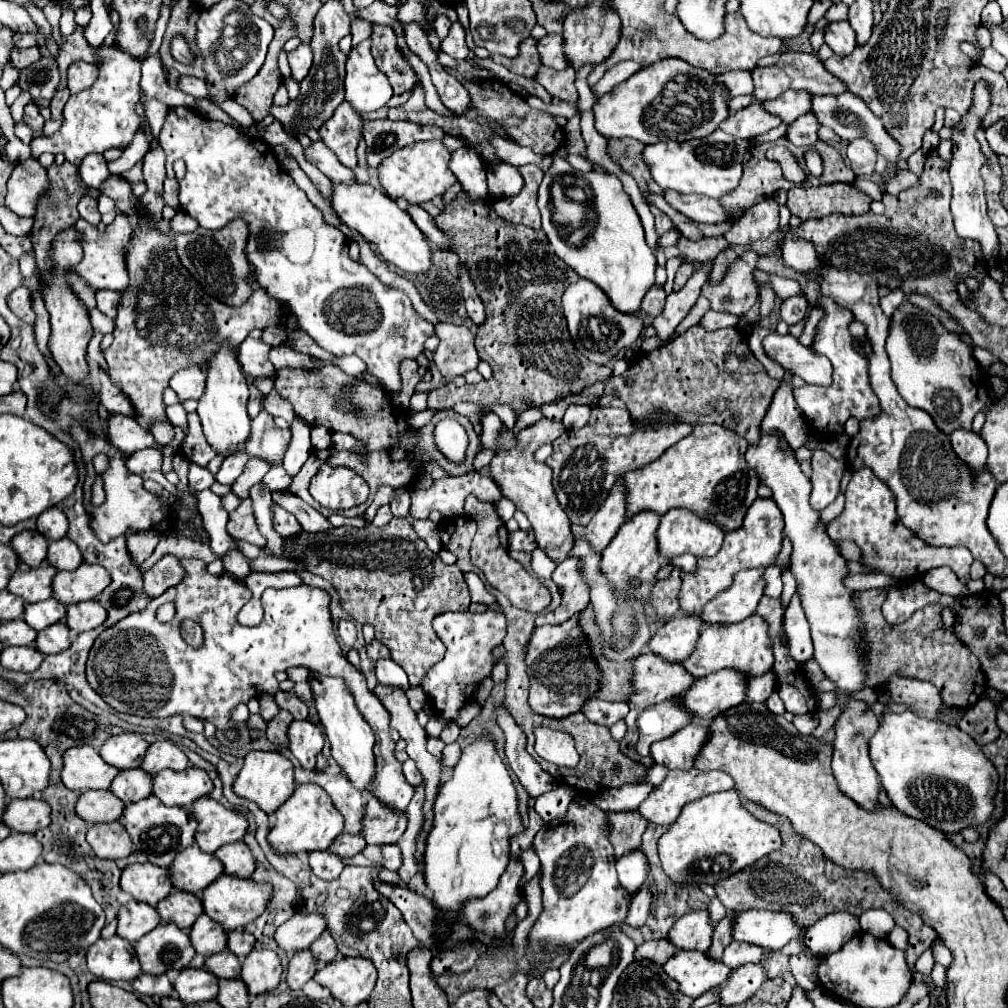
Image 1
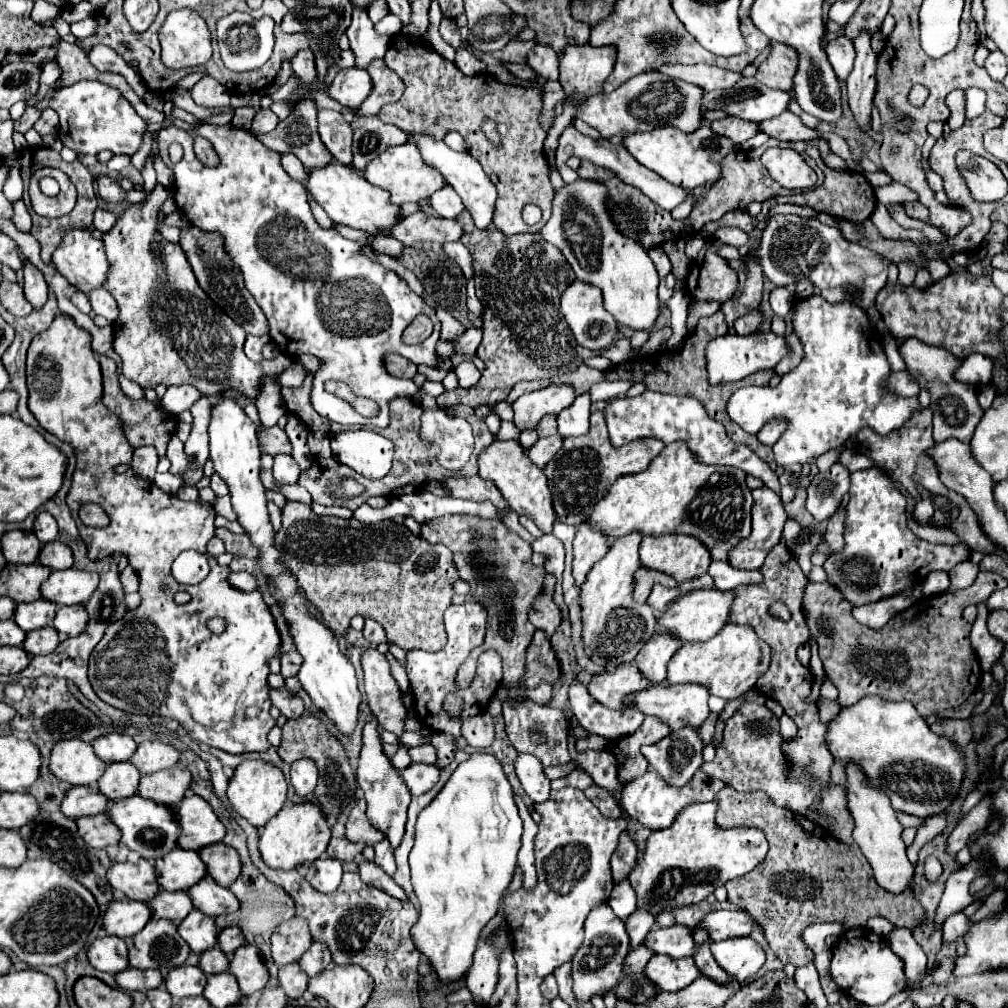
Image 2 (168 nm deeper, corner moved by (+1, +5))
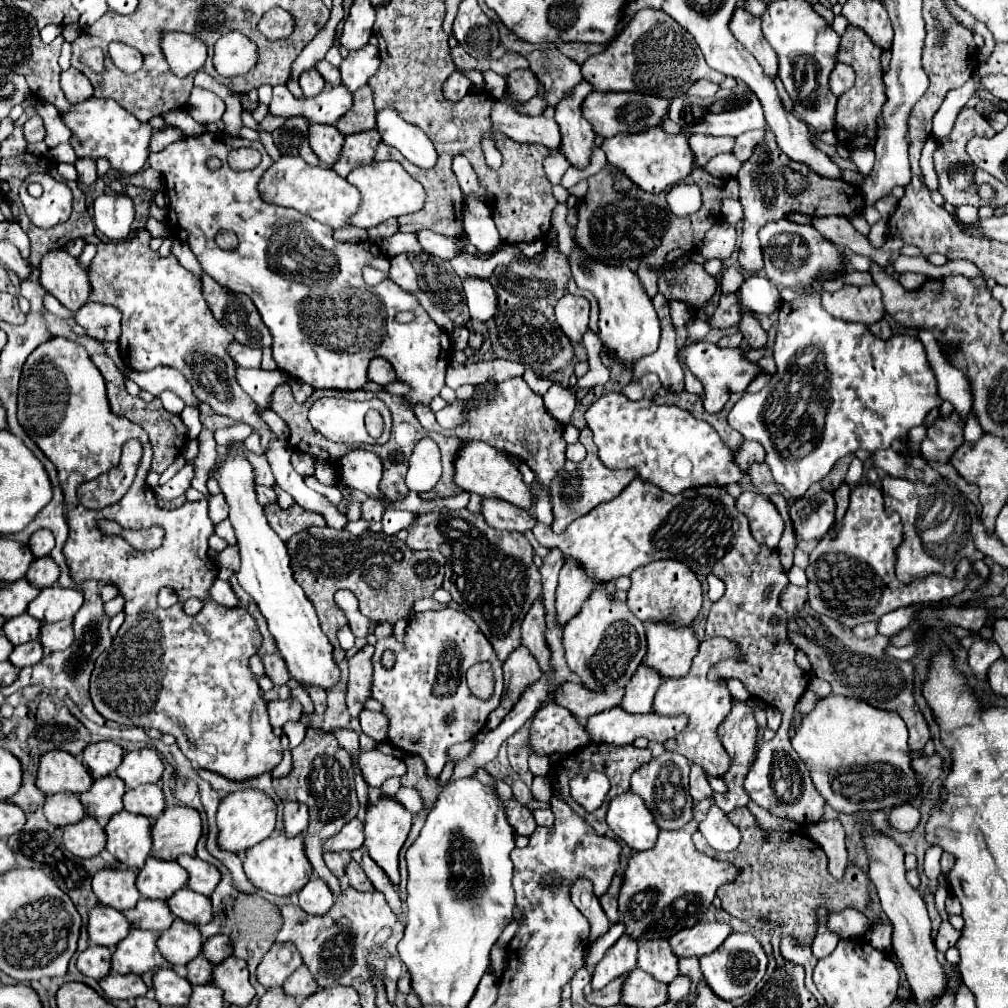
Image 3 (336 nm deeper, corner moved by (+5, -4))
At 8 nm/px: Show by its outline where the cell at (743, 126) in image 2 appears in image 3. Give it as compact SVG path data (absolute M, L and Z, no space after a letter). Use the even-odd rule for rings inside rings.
M691 135L689 143L693 147L697 167L705 165L709 159L713 159L719 153L729 153L735 147L733 137L711 137L711 135Z

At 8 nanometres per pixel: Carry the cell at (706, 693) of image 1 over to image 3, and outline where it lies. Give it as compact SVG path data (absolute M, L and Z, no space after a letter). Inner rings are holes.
M613 707L607 711L601 711L599 715L593 715L585 727L589 729L591 741L595 743L613 743L613 745L629 745L633 743L637 737L647 737L649 741L655 743L665 743L667 739L675 737L677 733L681 733L687 727L689 719L685 715L661 715L661 713L637 713L631 715L627 711L623 711L623 707Z

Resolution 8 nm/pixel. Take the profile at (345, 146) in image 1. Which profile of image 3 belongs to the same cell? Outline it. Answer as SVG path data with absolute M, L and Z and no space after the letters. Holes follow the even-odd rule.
M311 123L311 127L309 127L311 149L317 153L321 163L325 163L329 167L339 159L343 139L345 139L345 135L341 135L341 131L335 125Z

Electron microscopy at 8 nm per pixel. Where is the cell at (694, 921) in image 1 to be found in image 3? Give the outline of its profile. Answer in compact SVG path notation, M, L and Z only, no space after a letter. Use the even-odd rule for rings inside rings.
M651 939L641 943L637 965L663 983L671 983L679 975L679 959L667 939Z

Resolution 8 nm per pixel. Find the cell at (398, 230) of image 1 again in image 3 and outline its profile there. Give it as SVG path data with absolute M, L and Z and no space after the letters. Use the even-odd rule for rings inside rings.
M283 155L279 161L275 161L265 171L265 175L259 183L259 193L265 201L277 203L281 207L297 209L303 215L309 215L315 221L319 221L331 229L349 227L351 217L361 207L361 193L357 191L357 187L349 185L347 179L339 177L335 171L331 171L331 167L327 167L327 165L311 167L301 157Z

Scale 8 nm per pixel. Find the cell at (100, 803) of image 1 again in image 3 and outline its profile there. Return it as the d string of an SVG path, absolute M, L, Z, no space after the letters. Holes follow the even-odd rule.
M55 793L47 795L45 817L55 827L65 827L71 823L79 823L85 817L85 807L75 793Z

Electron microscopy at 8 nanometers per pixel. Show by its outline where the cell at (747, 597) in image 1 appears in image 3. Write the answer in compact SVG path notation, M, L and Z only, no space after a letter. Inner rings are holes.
M645 621L645 629L649 643L645 663L657 669L663 677L685 675L699 649L695 629L671 621Z

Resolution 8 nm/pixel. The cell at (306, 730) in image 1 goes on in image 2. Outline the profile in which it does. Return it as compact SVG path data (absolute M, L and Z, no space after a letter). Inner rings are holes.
M297 760L291 764L291 784L295 788L295 792L305 798L307 794L311 794L315 790L317 784L317 764L313 760Z

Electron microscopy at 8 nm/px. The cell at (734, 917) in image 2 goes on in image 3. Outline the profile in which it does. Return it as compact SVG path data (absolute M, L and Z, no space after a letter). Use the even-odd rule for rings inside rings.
M701 921L689 929L681 929L671 937L671 947L675 955L707 955L715 951L729 935L733 933L731 925L721 921Z

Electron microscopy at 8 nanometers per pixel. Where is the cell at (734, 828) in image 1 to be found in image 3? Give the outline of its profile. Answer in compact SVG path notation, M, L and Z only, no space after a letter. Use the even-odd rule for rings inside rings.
M691 819L679 831L661 831L655 847L635 853L623 871L619 913L627 927L625 933L639 943L649 939L669 939L677 931L699 923L713 903L717 889L725 883L733 883L741 873L733 863L717 861L697 851L691 839L697 825L697 819Z

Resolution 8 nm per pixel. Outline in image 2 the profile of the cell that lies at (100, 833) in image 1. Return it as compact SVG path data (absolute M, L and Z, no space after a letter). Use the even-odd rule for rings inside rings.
M107 814L83 816L77 820L77 828L81 838L93 848L105 848L109 844L117 844L121 838L119 828L109 820Z

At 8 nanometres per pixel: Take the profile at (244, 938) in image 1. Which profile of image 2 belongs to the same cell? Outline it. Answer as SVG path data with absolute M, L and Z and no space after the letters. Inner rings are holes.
M229 926L229 928L225 928L225 930L219 932L217 944L219 944L219 948L227 956L231 956L233 950L237 950L237 946L243 946L245 944L245 938L243 938L243 934L241 934L241 930L237 926Z

